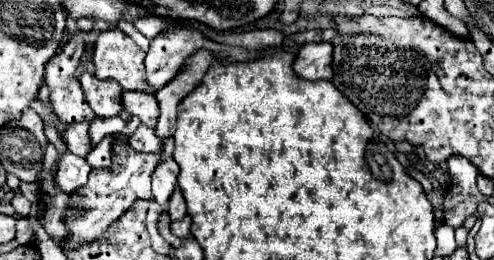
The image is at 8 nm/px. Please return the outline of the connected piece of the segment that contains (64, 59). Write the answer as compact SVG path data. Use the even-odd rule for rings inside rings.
M73 34L65 50L53 56L45 68L45 84L51 88L51 108L63 124L83 122L93 111L87 104L75 70L83 56L83 36Z

